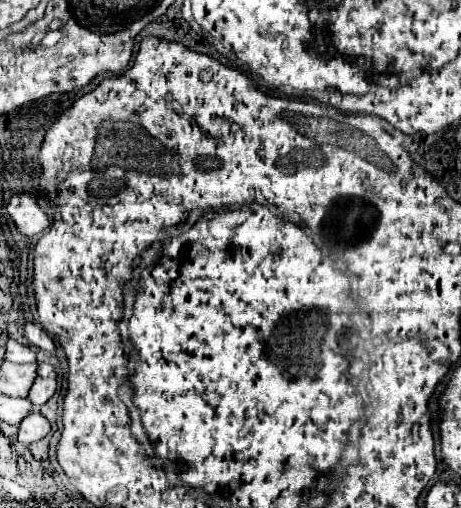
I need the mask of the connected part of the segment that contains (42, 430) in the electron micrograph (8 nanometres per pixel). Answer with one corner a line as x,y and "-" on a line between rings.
36,407
18,425
18,441
26,445
44,439
48,433
50,433
50,423

